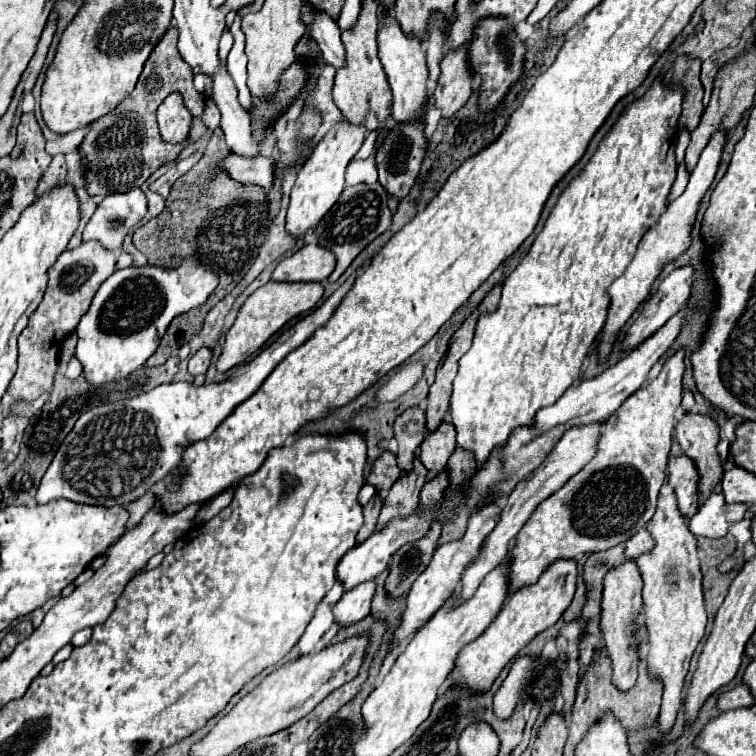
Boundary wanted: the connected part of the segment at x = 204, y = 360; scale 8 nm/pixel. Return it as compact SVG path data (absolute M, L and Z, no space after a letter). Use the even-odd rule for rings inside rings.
M203 347L189 359L189 373L191 375L205 375L211 361L211 349Z

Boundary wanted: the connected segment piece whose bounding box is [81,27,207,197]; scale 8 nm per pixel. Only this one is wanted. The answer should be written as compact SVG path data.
M171 27L165 33L165 39L161 39L161 43L157 43L157 47L153 49L153 55L149 57L149 63L145 63L145 71L141 73L141 79L137 81L133 93L127 99L123 99L115 107L115 111L97 119L81 143L81 151L89 161L87 177L89 195L105 197L109 193L125 193L129 189L141 187L157 167L179 157L183 147L173 147L165 143L157 131L155 121L155 109L169 93L179 91L184 105L193 115L189 143L201 138L207 131L202 121L206 98L195 89L193 79L191 67L181 59L177 51L177 27Z

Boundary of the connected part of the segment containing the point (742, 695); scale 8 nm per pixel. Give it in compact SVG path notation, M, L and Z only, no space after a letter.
M737 685L735 689L719 695L717 709L719 711L731 711L731 709L739 709L739 707L749 707L753 703L755 703L755 699L753 699L751 691L745 685Z

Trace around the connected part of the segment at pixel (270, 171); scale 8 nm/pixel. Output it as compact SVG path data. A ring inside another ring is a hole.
M233 155L229 159L223 161L223 169L229 171L231 177L237 177L239 181L243 183L259 183L261 187L273 187L273 175L275 175L275 165L273 165L273 157L263 157L263 155L257 155L257 157L239 157L239 155Z

